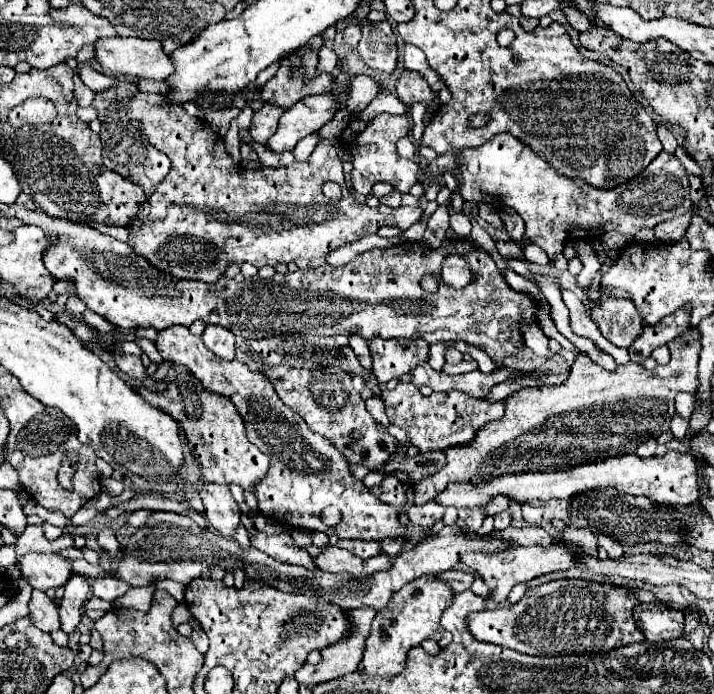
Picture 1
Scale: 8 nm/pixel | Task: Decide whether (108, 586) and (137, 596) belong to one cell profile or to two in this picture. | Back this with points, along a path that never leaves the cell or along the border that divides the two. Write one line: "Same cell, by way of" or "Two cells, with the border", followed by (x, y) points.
Two cells, with the border (113, 603), (115, 602), (115, 600), (117, 600), (117, 598), (122, 597), (124, 593), (127, 593), (128, 589), (131, 589), (131, 587)

